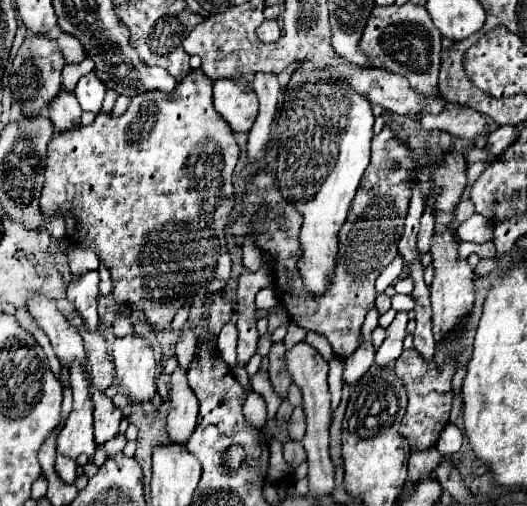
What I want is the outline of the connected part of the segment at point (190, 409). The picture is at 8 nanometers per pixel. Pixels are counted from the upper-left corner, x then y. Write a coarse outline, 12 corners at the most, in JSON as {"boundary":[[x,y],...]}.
{"boundary":[[176,368],[170,382],[166,430],[184,446],[194,434],[198,400]]}

